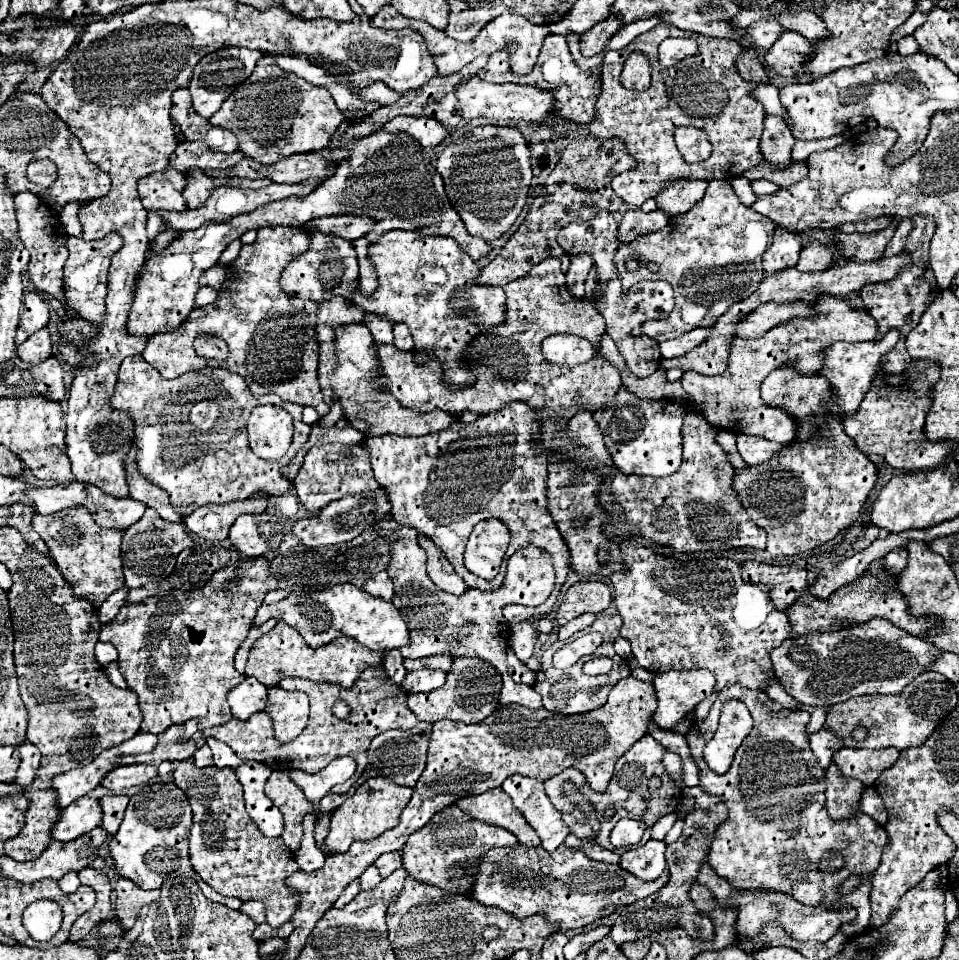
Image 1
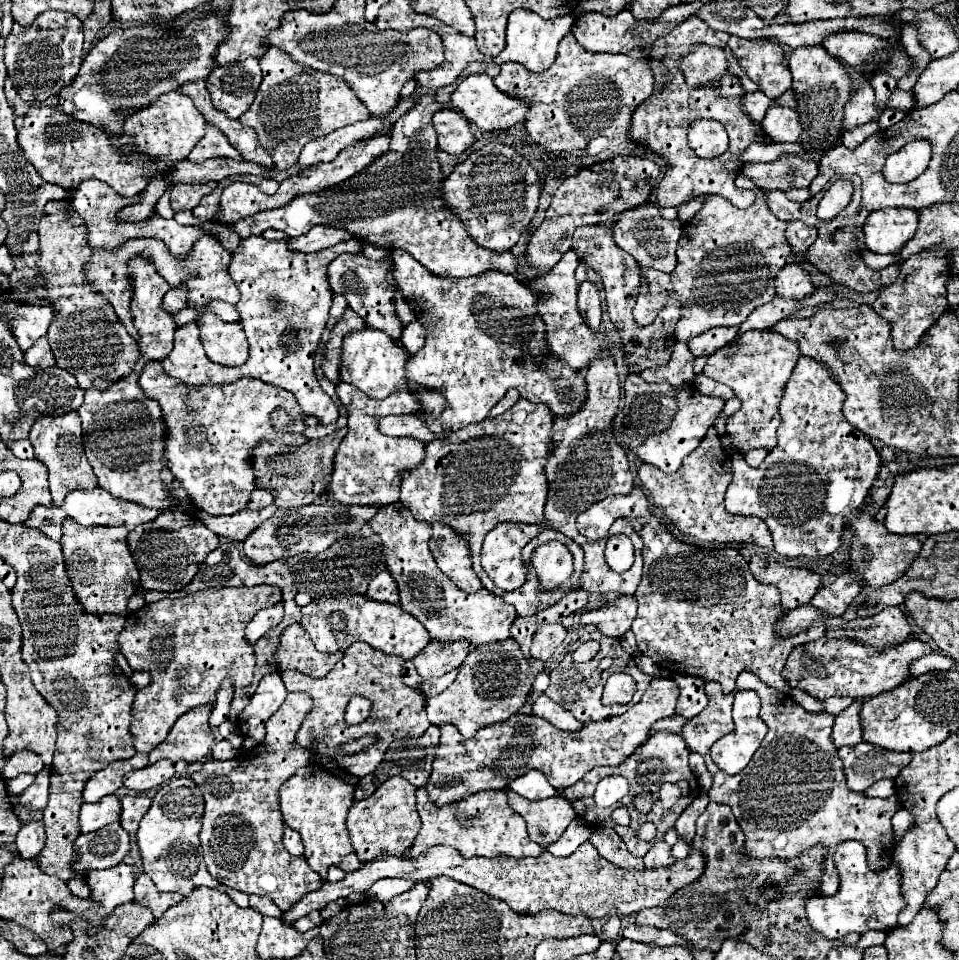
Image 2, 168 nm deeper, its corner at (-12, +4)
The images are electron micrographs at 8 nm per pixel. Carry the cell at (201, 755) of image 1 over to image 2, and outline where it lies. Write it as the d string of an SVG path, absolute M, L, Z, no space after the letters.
M220 740L218 744L214 744L214 748L212 748L212 758L218 758L218 760L228 760L228 758L234 758L234 756L238 756L240 754L240 750L238 748L234 748L230 742L226 742L226 740Z

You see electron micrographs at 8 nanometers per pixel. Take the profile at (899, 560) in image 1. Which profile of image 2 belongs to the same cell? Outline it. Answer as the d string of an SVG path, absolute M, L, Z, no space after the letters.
M862 512L860 518L856 516L852 520L852 544L850 544L850 572L864 584L870 588L880 588L886 584L896 582L900 576L904 576L910 568L910 564L918 558L920 550L922 550L922 540L920 538L900 538L896 534L888 534L888 530L884 528L884 524L876 522L876 520L868 520L874 518L868 512Z

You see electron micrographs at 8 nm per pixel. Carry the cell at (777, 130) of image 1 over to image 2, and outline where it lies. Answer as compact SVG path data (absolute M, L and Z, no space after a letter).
M780 104L768 108L762 120L762 128L774 142L796 142L796 138L800 136L796 110Z

